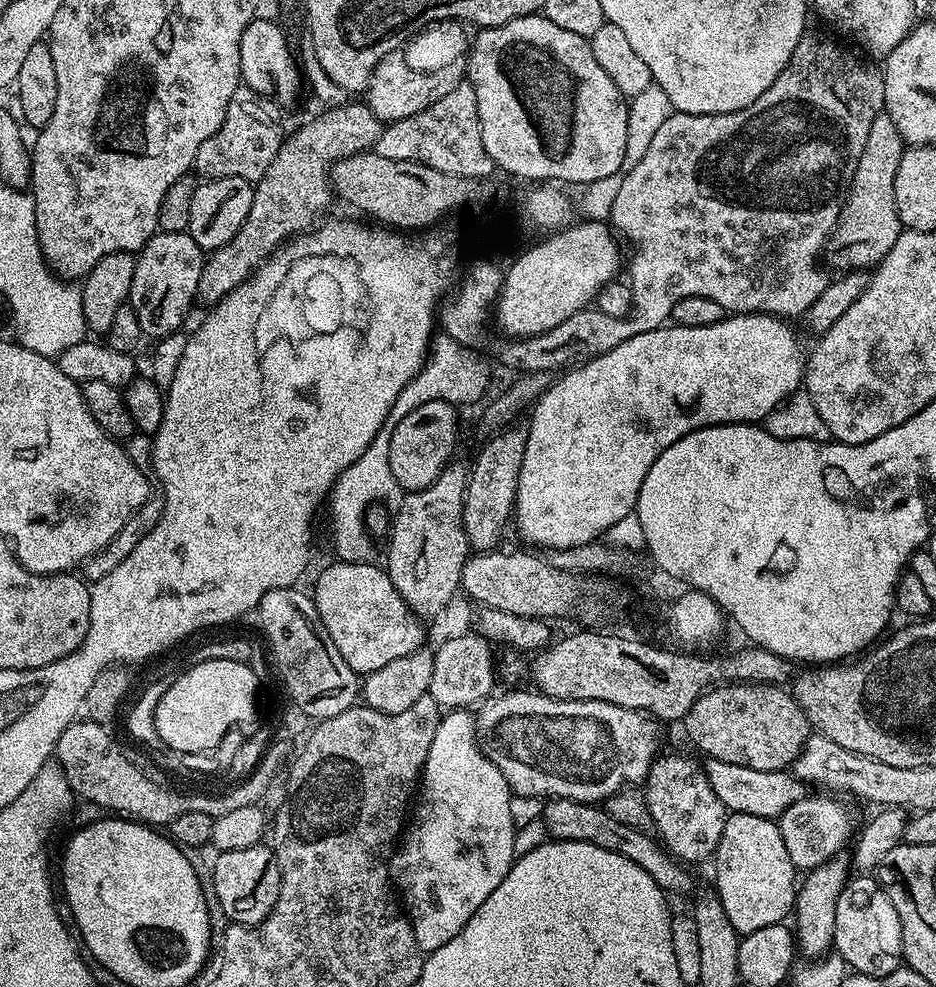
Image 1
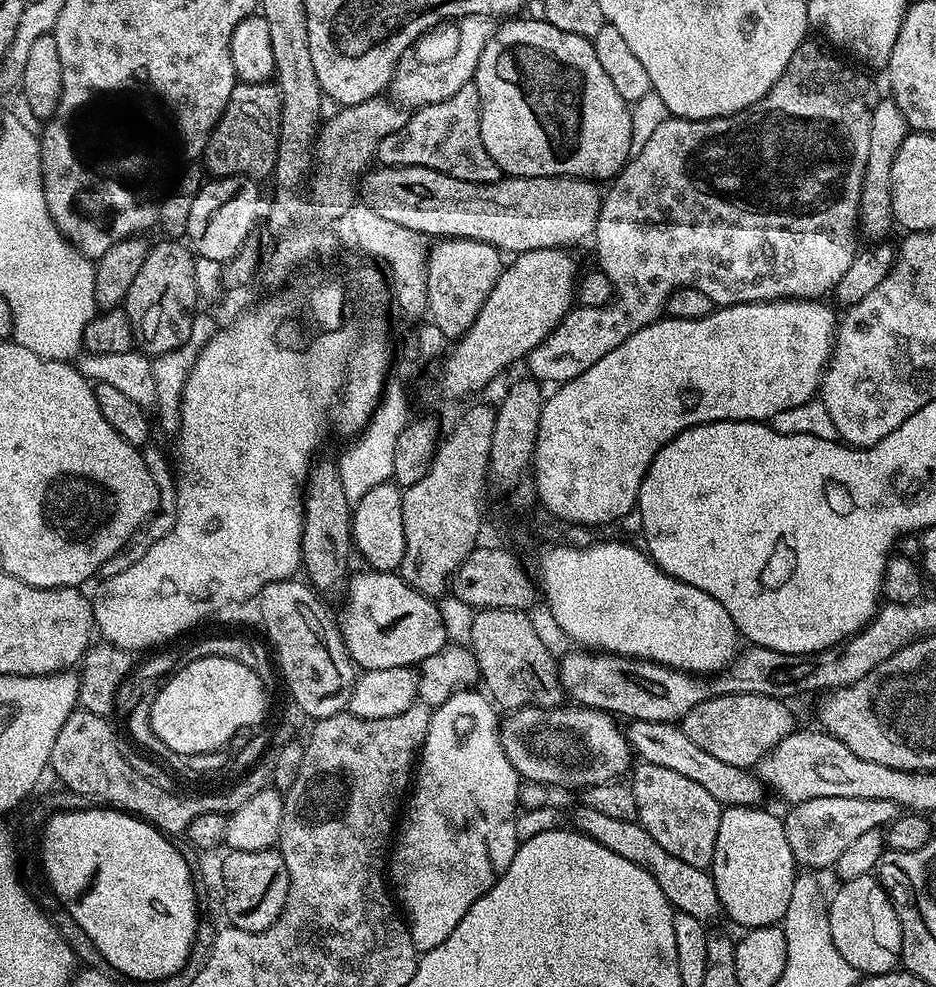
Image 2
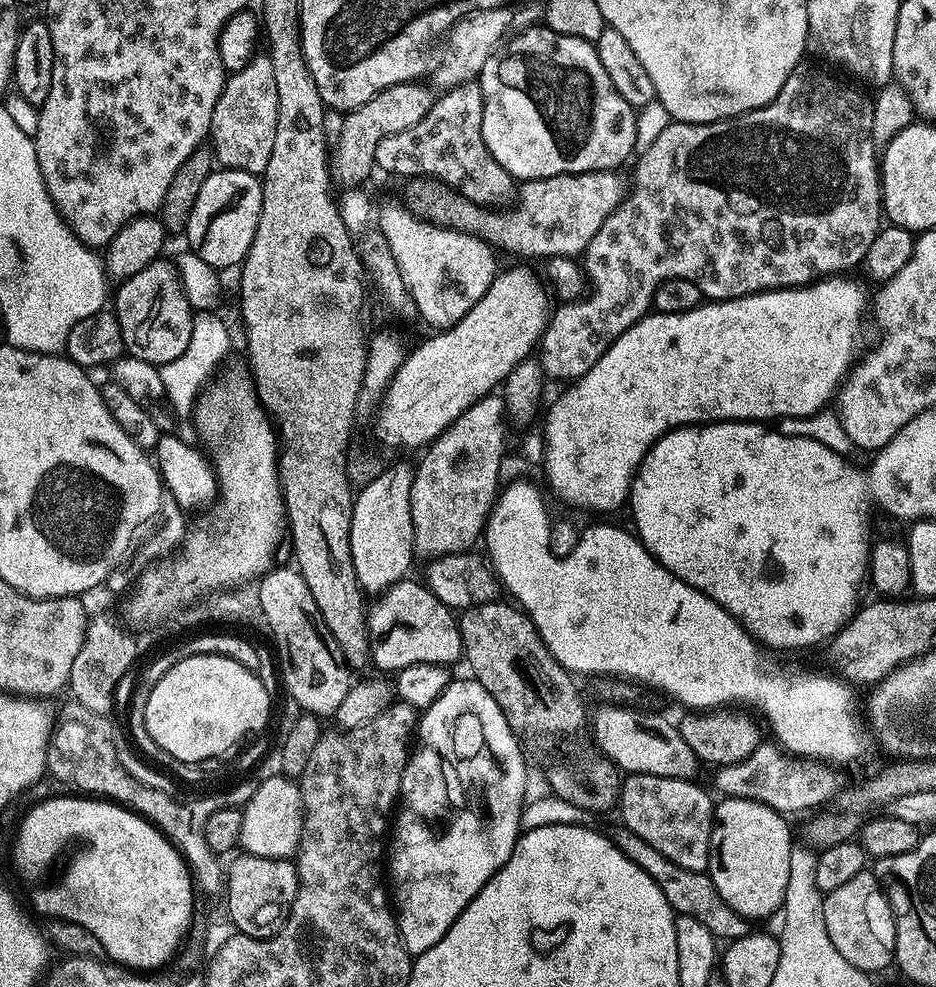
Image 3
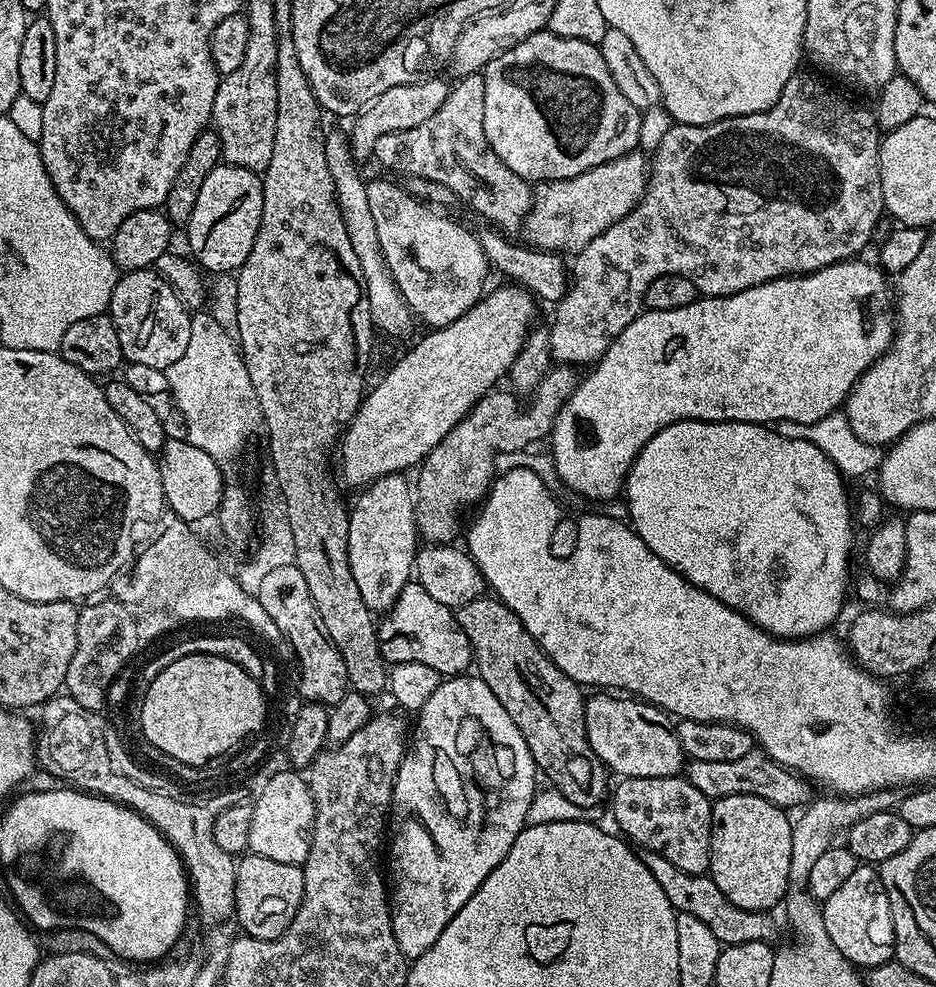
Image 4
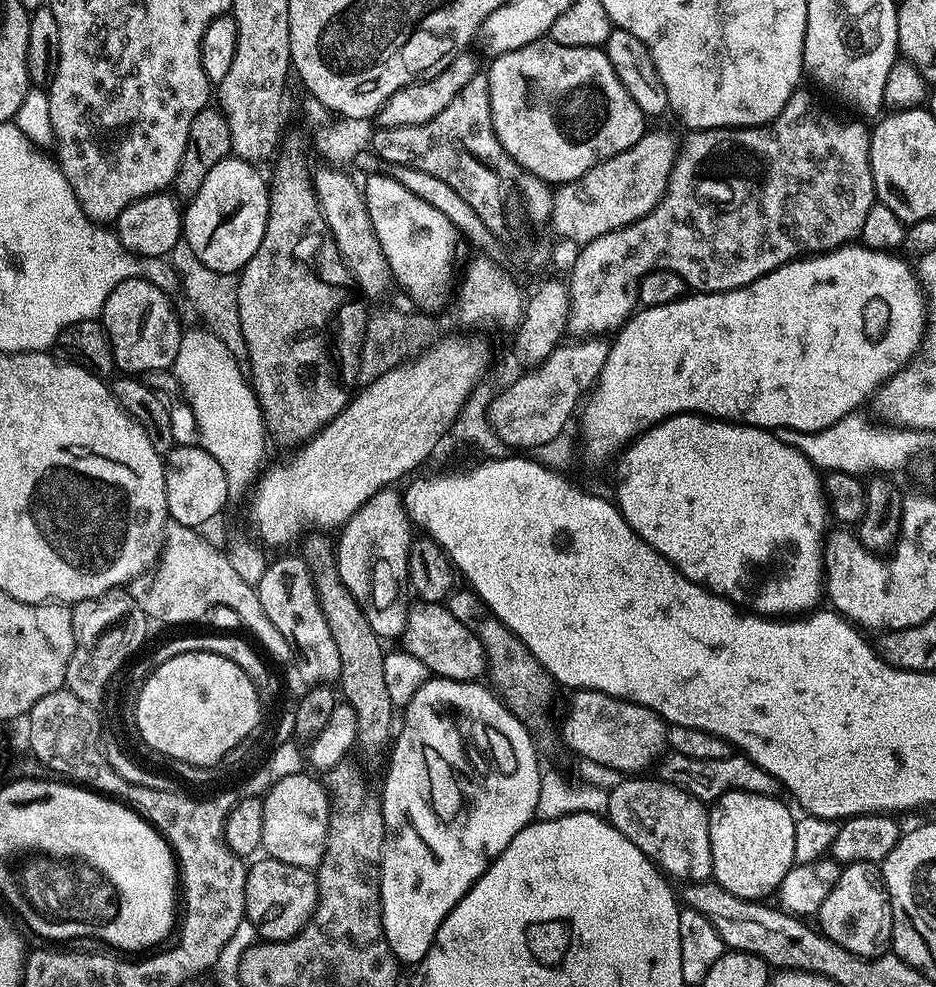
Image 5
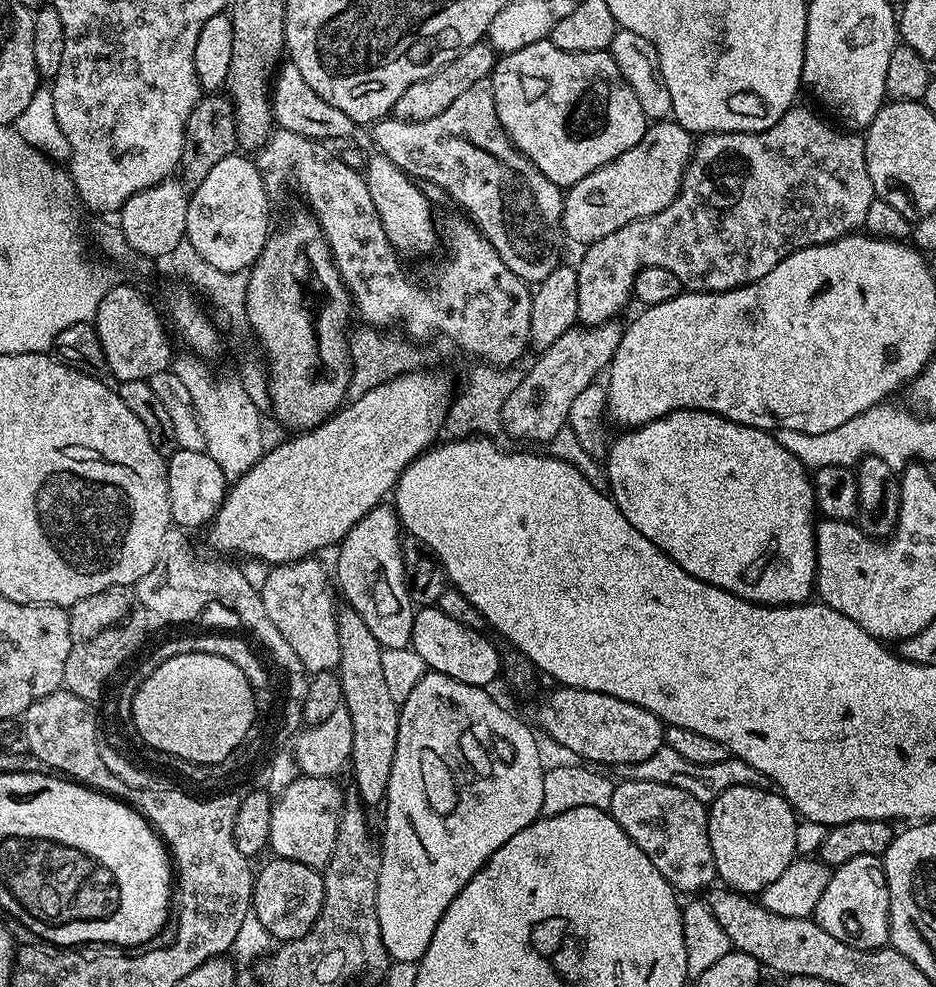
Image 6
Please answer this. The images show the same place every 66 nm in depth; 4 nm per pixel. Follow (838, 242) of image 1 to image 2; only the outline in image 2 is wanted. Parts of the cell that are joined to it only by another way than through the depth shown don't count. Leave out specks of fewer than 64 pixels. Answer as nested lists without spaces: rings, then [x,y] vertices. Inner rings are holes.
[[[890,98],[877,99],[876,105],[872,107],[870,118],[870,154],[868,165],[864,171],[864,185],[860,195],[860,215],[858,217],[858,228],[861,233],[869,236],[869,241],[880,242],[891,228],[894,228],[892,219],[892,171],[894,170],[894,157],[898,154],[898,146],[909,134],[908,123],[898,110],[898,106]]]

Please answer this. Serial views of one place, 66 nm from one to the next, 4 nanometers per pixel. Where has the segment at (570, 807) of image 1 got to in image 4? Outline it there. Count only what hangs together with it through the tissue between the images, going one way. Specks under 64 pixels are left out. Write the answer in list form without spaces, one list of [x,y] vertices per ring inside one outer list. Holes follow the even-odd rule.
[[[641,851],[639,853],[641,862],[654,874],[658,886],[662,886],[662,891],[666,898],[670,898],[670,906],[682,914],[690,914],[693,918],[698,918],[714,930],[714,938],[720,940],[721,945],[741,944],[742,942],[758,942],[759,940],[771,941],[772,937],[772,920],[768,912],[747,912],[722,894],[718,886],[712,880],[711,875],[705,874],[686,874],[686,870],[678,870],[674,862],[666,862],[662,854]]]

